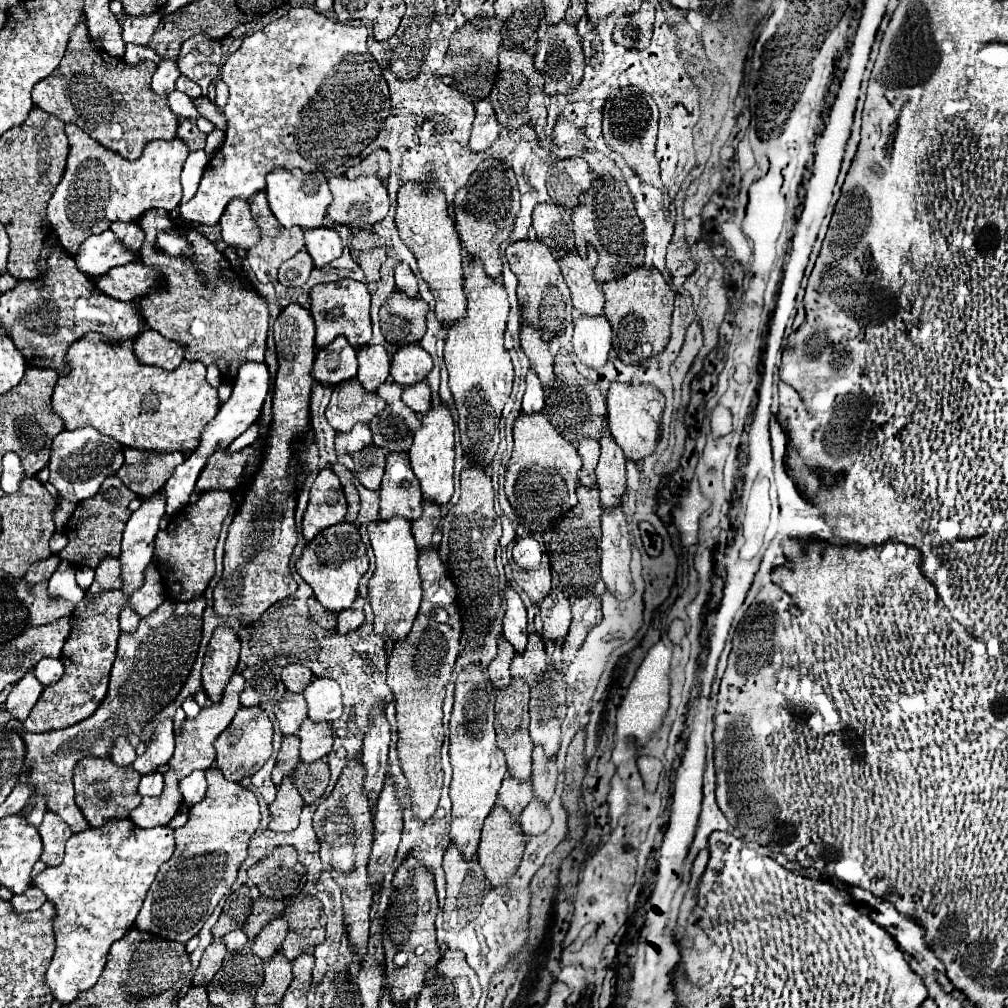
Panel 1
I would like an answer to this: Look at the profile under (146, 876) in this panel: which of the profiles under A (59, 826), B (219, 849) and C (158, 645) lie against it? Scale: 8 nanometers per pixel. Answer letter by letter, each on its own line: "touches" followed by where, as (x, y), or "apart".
A: touches (64, 853)
B: touches (155, 876)
C: touches (81, 831)

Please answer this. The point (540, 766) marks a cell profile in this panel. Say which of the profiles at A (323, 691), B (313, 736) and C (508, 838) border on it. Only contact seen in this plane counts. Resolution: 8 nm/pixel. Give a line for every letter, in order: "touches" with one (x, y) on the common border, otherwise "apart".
A: apart
B: apart
C: apart

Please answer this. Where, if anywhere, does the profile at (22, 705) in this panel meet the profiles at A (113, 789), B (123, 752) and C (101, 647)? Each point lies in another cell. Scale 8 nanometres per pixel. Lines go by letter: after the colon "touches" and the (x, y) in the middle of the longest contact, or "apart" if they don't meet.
A: apart
B: apart
C: touches (33, 706)

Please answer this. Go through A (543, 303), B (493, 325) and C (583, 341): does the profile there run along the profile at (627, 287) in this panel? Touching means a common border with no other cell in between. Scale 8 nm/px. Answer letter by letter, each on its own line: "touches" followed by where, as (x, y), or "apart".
A: apart
B: apart
C: touches (610, 326)

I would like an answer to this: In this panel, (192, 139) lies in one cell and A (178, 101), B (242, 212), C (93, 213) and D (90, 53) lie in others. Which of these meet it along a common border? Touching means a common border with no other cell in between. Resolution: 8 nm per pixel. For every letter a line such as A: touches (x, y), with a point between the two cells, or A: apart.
A: touches (187, 119)
B: apart
C: touches (183, 142)
D: touches (177, 127)

